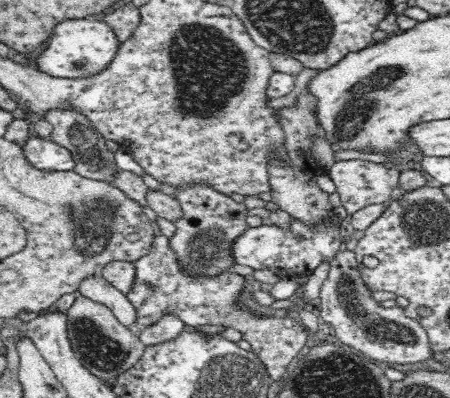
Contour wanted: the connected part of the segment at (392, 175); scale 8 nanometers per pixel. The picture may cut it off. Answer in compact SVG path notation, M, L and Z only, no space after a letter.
M352 159L336 161L326 171L335 184L341 206L346 208L349 216L369 204L388 203L390 192L399 184L399 171L394 167L387 168L383 163Z

